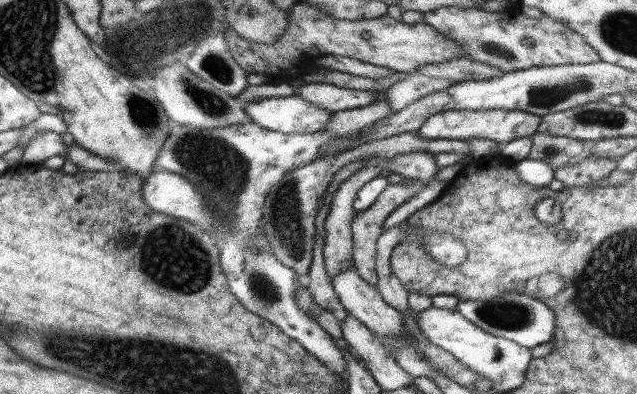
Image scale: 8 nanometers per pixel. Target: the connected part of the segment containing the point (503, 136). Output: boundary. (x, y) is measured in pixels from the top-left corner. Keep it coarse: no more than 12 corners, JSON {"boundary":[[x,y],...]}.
{"boundary":[[444,110],[416,132],[430,140],[505,144],[536,132],[520,110]]}

